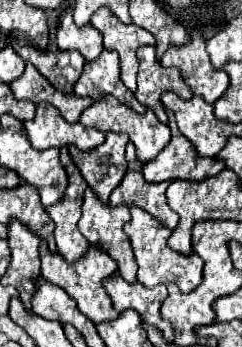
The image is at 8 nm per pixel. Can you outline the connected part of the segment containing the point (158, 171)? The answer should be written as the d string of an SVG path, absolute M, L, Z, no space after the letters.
M169 115L169 127L171 127L169 145L143 167L143 177L147 183L175 181L175 179L199 183L207 177L217 175L223 169L221 161L201 159L197 151L193 151L189 139L185 139L177 129L173 115Z

